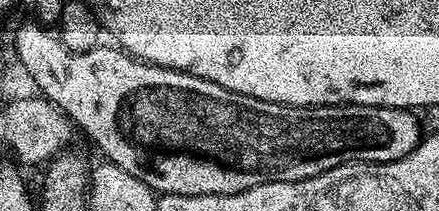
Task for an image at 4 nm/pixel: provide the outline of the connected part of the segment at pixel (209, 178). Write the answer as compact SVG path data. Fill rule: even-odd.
M28 21L17 31L17 59L23 70L29 74L36 90L48 99L72 121L78 132L83 131L87 138L102 151L108 162L119 165L119 169L127 169L131 177L139 177L153 192L161 195L230 195L251 189L255 185L263 185L271 181L303 181L307 177L315 177L319 173L327 173L327 169L335 169L344 163L386 163L399 161L399 157L407 157L407 153L415 150L423 138L421 123L412 110L404 107L355 107L342 105L339 107L288 107L282 103L272 103L256 99L243 93L235 93L231 89L223 89L223 85L207 81L203 77L195 77L186 71L176 71L160 67L154 63L145 63L134 55L128 55L116 45L98 45L87 53L71 53L67 45L57 37L56 30L42 27L36 21Z

